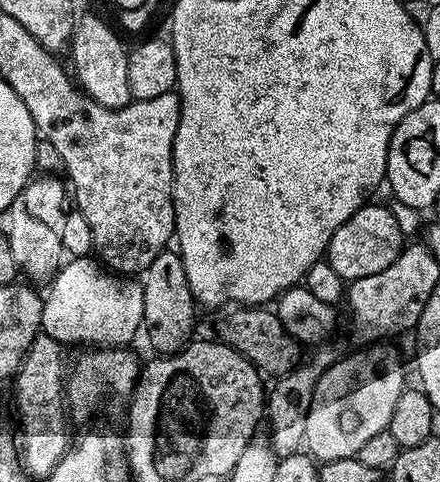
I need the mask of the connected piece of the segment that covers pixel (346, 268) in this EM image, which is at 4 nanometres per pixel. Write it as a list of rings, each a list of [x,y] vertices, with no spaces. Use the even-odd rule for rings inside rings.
[[[367,203],[358,209],[332,235],[330,245],[324,254],[332,271],[349,283],[356,279],[364,279],[364,275],[376,275],[384,271],[401,255],[404,248],[404,235],[400,231],[400,223],[396,223],[396,215],[385,204]]]

